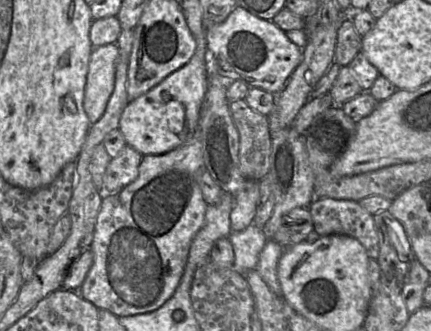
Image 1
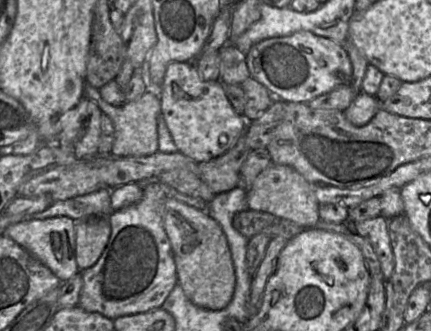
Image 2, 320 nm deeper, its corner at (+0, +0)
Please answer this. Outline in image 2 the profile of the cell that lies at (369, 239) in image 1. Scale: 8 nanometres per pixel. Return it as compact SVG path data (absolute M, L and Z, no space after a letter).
M379 215L372 219L351 223L351 226L356 233L371 243L379 259L384 280L390 278L395 261L388 232L388 220Z

